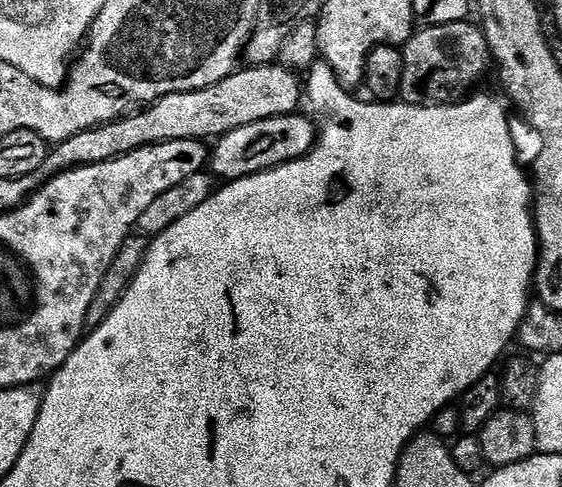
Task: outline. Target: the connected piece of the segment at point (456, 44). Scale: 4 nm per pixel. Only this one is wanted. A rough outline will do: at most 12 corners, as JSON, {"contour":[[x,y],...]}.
{"contour":[[475,21],[424,26],[402,47],[399,101],[463,103],[492,53]]}

